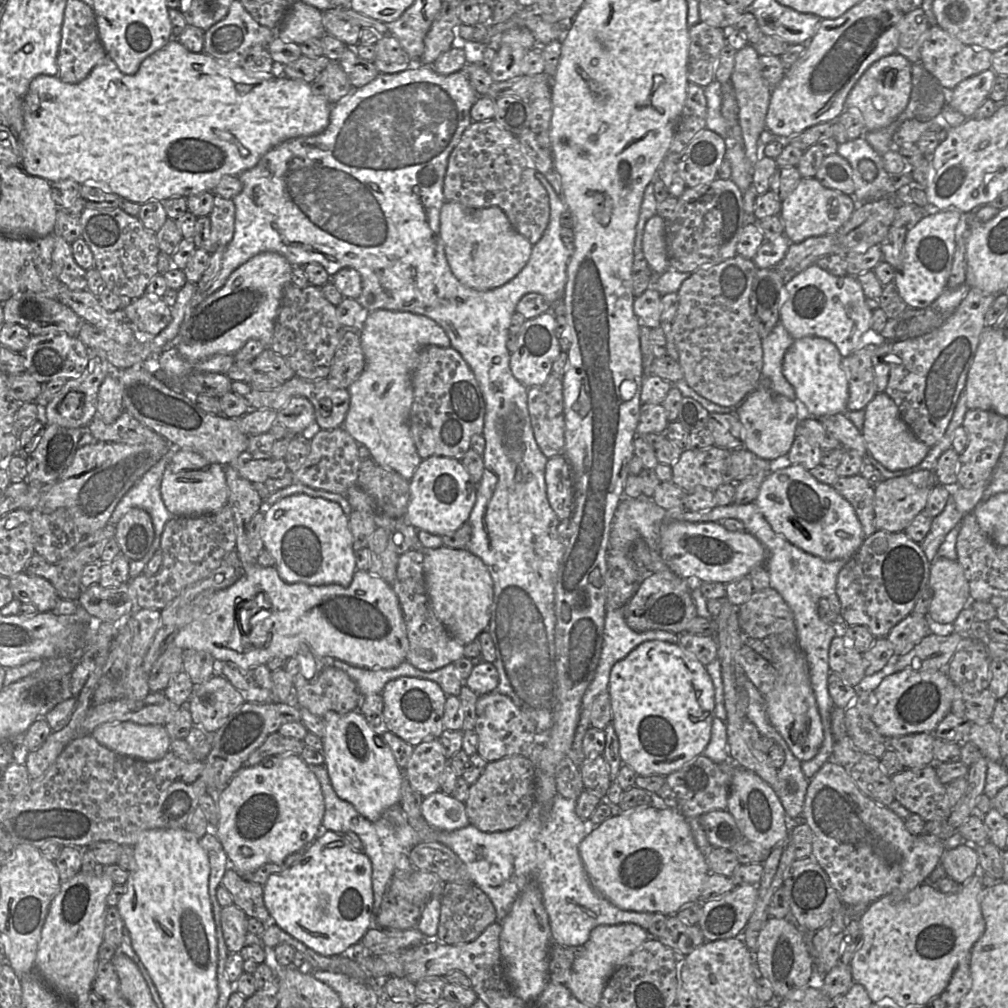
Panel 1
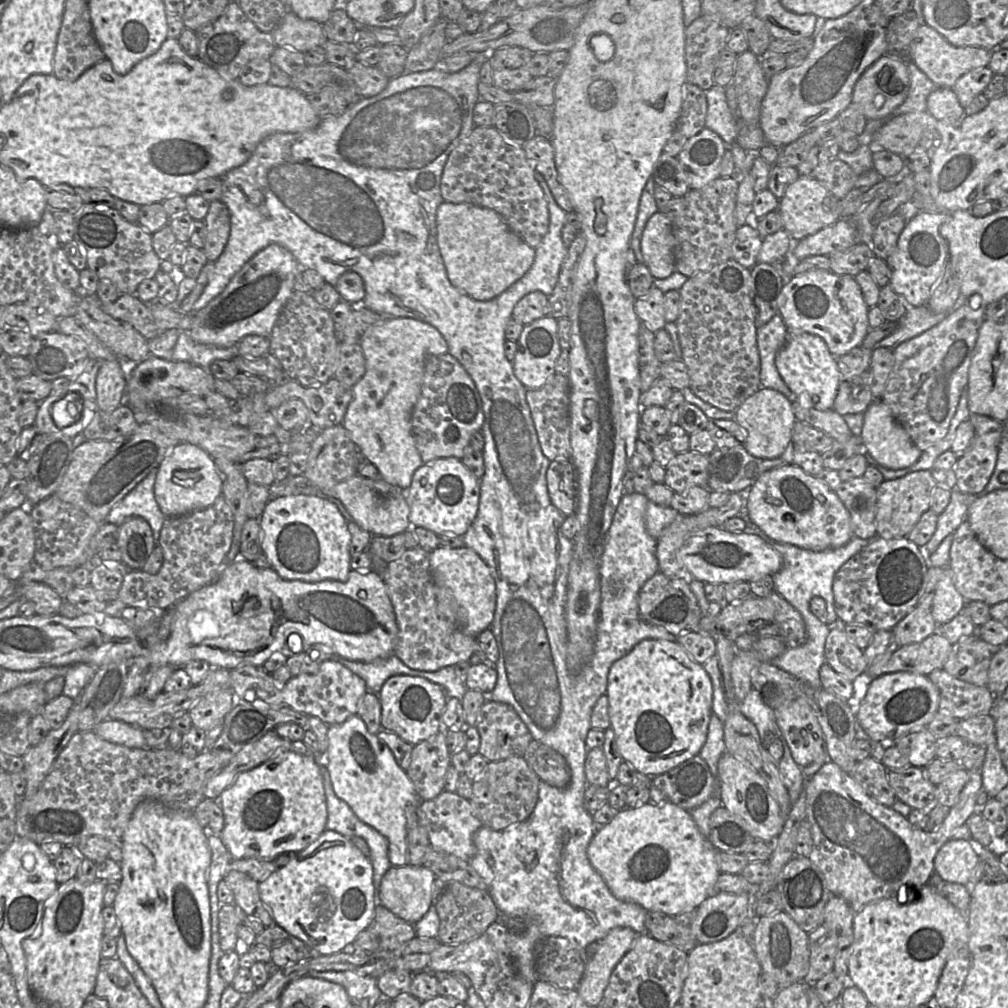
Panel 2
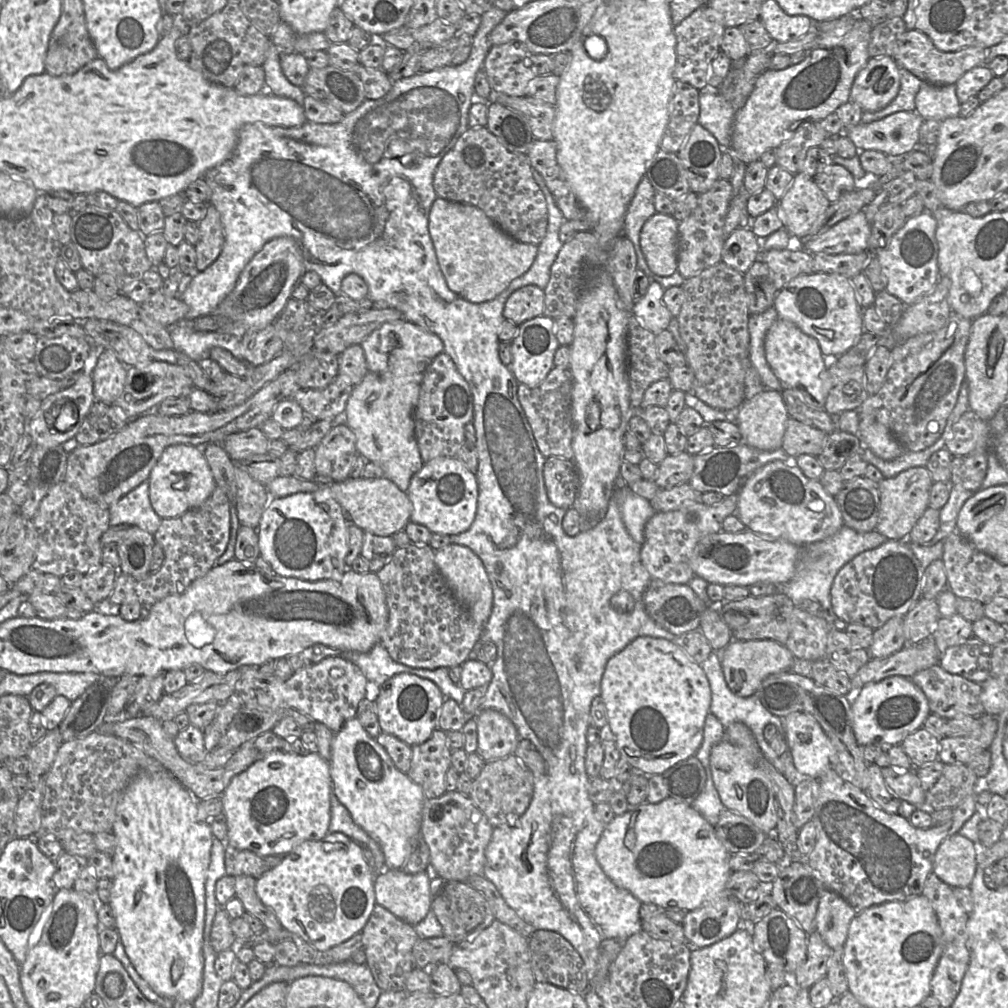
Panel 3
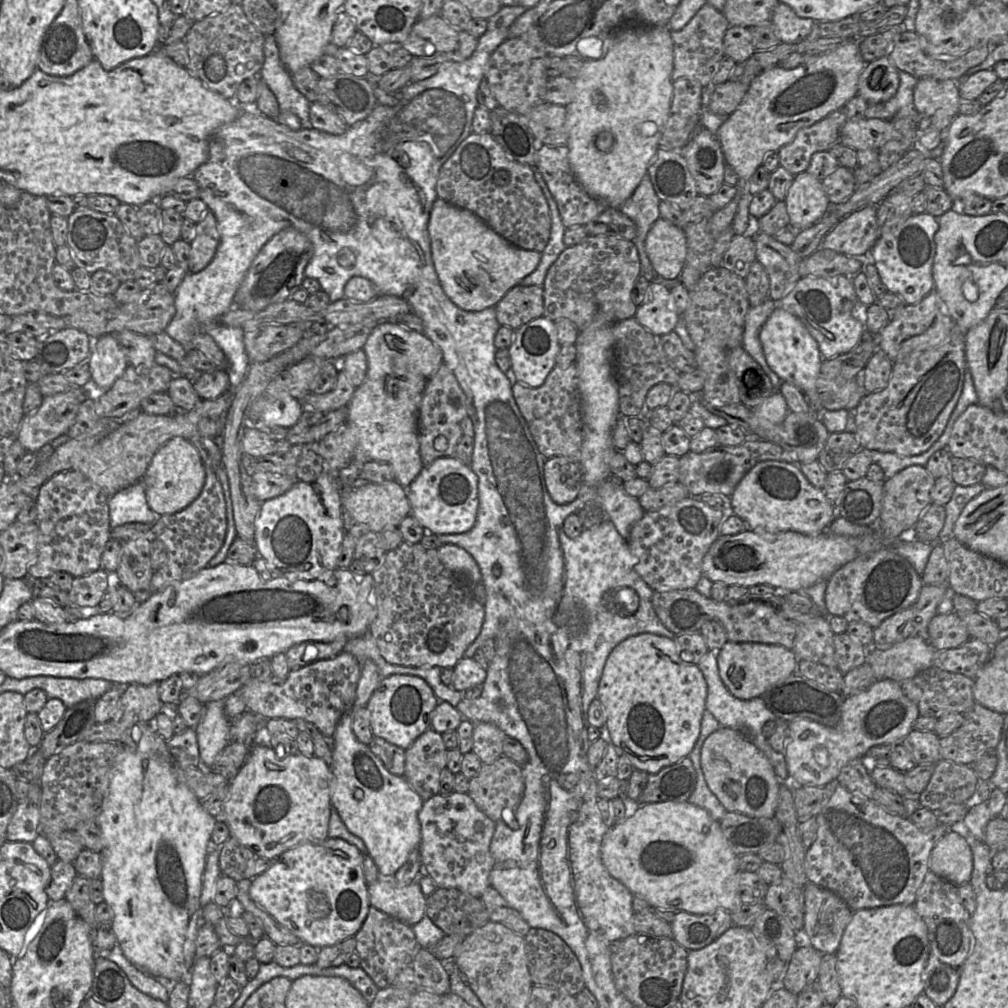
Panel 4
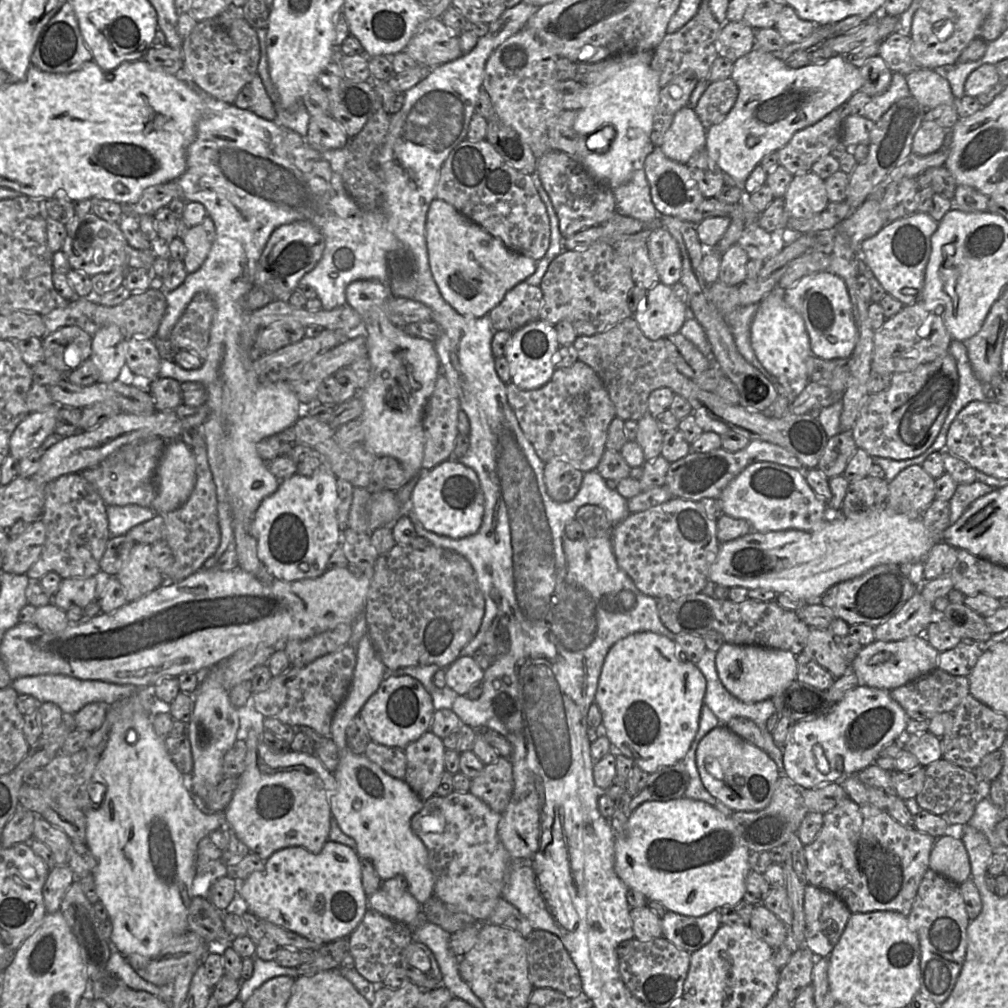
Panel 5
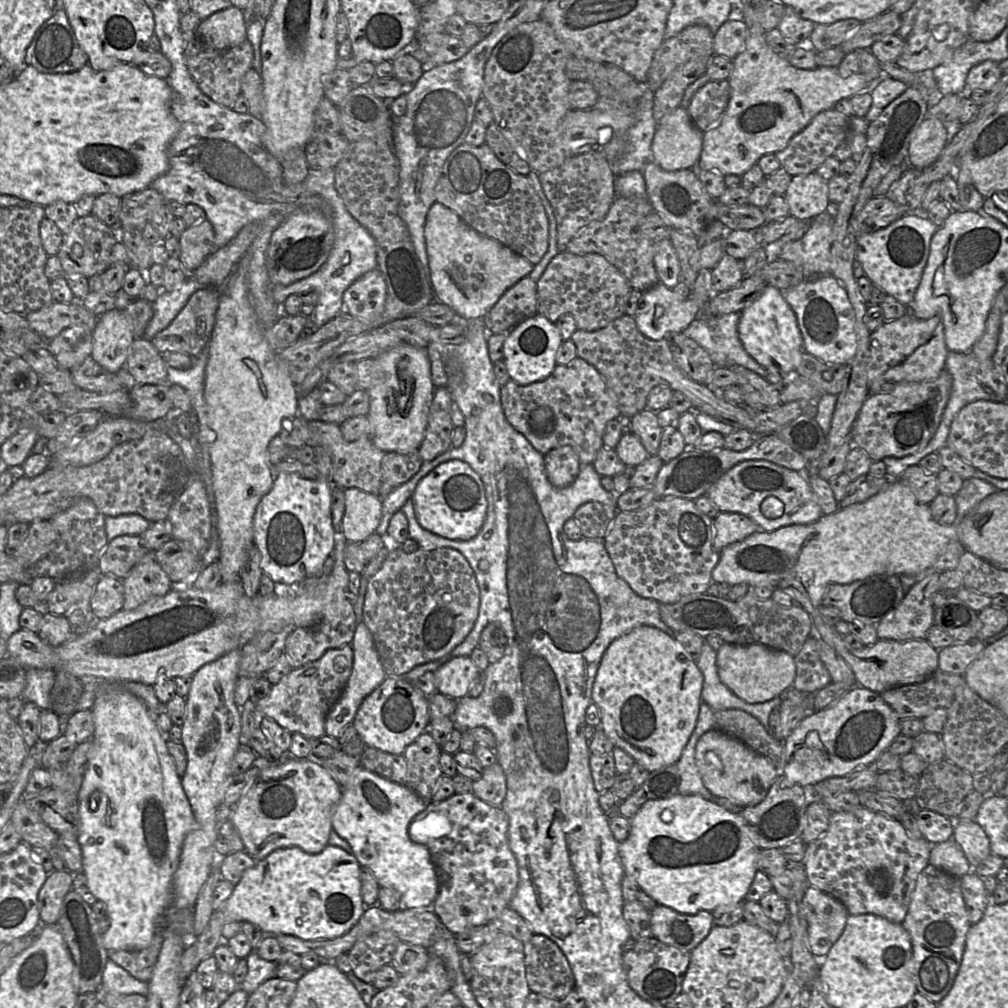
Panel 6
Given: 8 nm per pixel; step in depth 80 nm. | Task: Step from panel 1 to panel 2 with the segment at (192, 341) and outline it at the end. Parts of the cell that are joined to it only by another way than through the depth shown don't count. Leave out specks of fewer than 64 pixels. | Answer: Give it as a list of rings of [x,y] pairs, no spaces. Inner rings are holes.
[[[272,243],[259,252],[257,252],[250,260],[248,260],[244,266],[239,270],[230,280],[228,285],[225,287],[225,289],[214,299],[212,299],[204,308],[200,310],[194,310],[191,315],[193,315],[193,326],[189,331],[183,331],[188,332],[190,337],[197,343],[201,344],[209,344],[214,345],[217,347],[232,347],[239,343],[240,340],[242,340],[244,337],[248,335],[258,335],[263,337],[270,337],[272,328],[279,316],[279,313],[281,312],[284,304],[286,303],[287,299],[293,292],[293,284],[295,281],[295,277],[297,273],[300,271],[299,263],[297,262],[296,258],[293,256],[293,254],[287,250],[285,247]]]

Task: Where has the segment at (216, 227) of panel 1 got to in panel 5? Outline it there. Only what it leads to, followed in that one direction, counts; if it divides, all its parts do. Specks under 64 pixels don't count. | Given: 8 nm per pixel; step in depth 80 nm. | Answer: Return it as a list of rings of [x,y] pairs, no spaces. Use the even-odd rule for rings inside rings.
[[[209,216],[187,231],[182,242],[187,250],[183,264],[188,274],[198,270],[204,263],[215,240],[215,235],[215,225]]]

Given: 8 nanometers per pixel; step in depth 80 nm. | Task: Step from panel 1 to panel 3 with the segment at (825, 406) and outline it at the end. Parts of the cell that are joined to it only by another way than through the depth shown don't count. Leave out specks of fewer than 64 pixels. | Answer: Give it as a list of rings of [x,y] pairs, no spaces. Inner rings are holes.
[[[781,318],[777,319],[767,332],[765,355],[768,364],[784,387],[799,391],[804,401],[813,408],[824,409],[831,387],[828,368],[836,363],[837,356],[824,356],[815,338],[806,335],[792,322]]]

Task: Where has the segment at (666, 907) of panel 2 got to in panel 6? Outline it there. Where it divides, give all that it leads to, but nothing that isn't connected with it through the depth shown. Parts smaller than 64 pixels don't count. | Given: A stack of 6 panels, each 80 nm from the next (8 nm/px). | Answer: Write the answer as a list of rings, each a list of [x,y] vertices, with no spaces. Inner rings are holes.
[[[678,793],[670,798],[645,802],[630,819],[629,836],[618,844],[618,850],[625,875],[632,878],[639,888],[655,899],[659,905],[670,907],[683,914],[697,914],[700,911],[712,912],[718,907],[732,906],[745,901],[745,896],[757,872],[756,860],[760,849],[751,840],[751,829],[739,813],[730,812],[698,795],[681,795]]]

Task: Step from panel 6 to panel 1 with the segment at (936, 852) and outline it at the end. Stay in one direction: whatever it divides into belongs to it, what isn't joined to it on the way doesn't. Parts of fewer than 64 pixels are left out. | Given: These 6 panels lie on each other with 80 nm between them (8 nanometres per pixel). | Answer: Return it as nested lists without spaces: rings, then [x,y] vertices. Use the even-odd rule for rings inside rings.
[[[966,844],[945,850],[940,864],[946,876],[959,884],[965,884],[979,872],[979,856],[974,848]]]

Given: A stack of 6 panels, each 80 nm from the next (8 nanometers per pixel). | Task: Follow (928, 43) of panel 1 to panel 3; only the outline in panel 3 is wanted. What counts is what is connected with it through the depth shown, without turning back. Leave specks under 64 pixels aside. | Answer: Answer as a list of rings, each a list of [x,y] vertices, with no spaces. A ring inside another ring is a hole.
[[[917,29],[907,30],[897,39],[892,52],[893,59],[921,79],[923,83],[933,85],[954,84],[968,70],[984,65],[987,60],[987,49],[982,47],[965,47],[954,52],[938,50],[932,40]]]

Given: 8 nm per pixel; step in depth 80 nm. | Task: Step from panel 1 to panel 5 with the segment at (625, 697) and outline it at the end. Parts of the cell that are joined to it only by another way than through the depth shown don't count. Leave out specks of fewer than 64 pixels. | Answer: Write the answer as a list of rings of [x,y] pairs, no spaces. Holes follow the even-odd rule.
[[[650,631],[636,632],[618,640],[609,649],[602,666],[597,690],[595,693],[595,703],[600,708],[602,715],[602,724],[606,729],[606,736],[609,739],[612,748],[616,752],[632,759],[634,765],[638,766],[648,774],[652,774],[660,768],[671,766],[682,761],[687,754],[699,728],[701,709],[704,705],[706,679],[694,663],[692,663],[688,659],[684,659],[685,655],[686,653],[683,651],[682,647],[666,636]]]

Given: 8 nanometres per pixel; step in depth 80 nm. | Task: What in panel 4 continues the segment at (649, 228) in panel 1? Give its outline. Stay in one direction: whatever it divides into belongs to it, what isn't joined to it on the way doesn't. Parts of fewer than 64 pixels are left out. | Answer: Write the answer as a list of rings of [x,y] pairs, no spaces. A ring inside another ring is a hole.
[[[658,218],[647,233],[645,252],[658,276],[667,280],[679,279],[687,254],[684,230]]]

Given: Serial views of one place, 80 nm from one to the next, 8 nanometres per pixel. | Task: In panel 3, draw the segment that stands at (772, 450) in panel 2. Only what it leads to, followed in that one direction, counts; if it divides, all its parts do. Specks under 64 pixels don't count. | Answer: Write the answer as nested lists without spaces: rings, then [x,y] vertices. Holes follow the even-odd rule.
[[[767,388],[736,410],[742,443],[762,451],[781,448],[789,418],[781,392]]]

